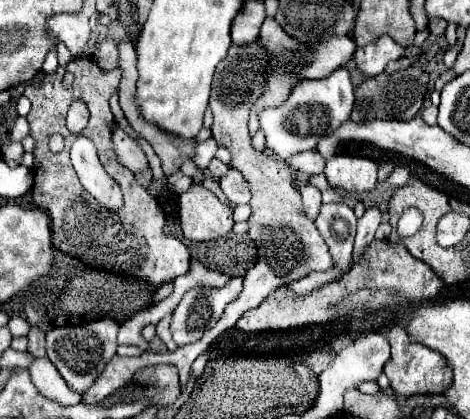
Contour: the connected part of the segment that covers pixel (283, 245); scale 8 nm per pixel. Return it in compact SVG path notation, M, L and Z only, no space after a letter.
M260 41L252 43L250 47L232 45L226 59L216 67L214 81L212 81L212 97L210 97L210 109L214 113L214 123L212 123L214 139L218 141L218 145L222 145L230 151L230 155L232 155L230 167L244 175L244 179L250 185L250 193L252 193L252 199L250 199L252 215L248 219L248 223L250 223L248 237L252 239L252 243L258 249L258 259L256 259L254 267L248 269L248 273L244 277L242 293L238 295L236 301L232 301L224 309L224 315L220 317L220 321L210 331L206 331L200 341L196 341L192 345L178 347L174 353L164 353L164 355L144 353L138 359L130 359L130 357L126 359L126 357L116 355L106 365L100 379L88 391L80 393L82 403L104 401L112 391L116 391L118 387L128 383L136 369L146 367L146 365L156 365L156 363L174 363L178 367L180 385L184 389L186 383L190 381L190 365L194 363L194 359L200 353L204 353L222 331L234 327L234 323L238 321L238 317L244 311L258 307L262 303L262 299L268 293L272 293L274 289L278 289L280 285L288 285L288 283L298 281L310 273L330 271L334 267L332 255L328 253L328 247L326 247L322 235L318 233L314 221L310 221L302 209L300 191L294 187L292 171L290 171L288 163L282 159L276 159L276 155L270 155L270 151L258 153L252 147L252 137L248 133L248 111L250 111L252 103L262 95L264 65L266 65L266 55L260 47Z

